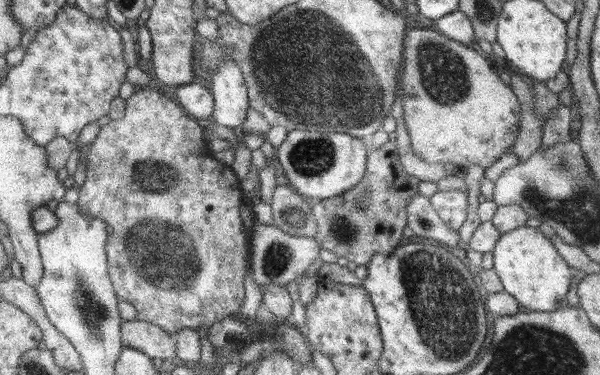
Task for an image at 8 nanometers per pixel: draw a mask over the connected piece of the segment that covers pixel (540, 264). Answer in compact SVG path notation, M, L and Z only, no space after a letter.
M520 226L503 233L493 253L493 269L498 274L504 291L531 311L553 312L566 298L571 278L575 275L554 247L553 240L546 238L539 227Z

